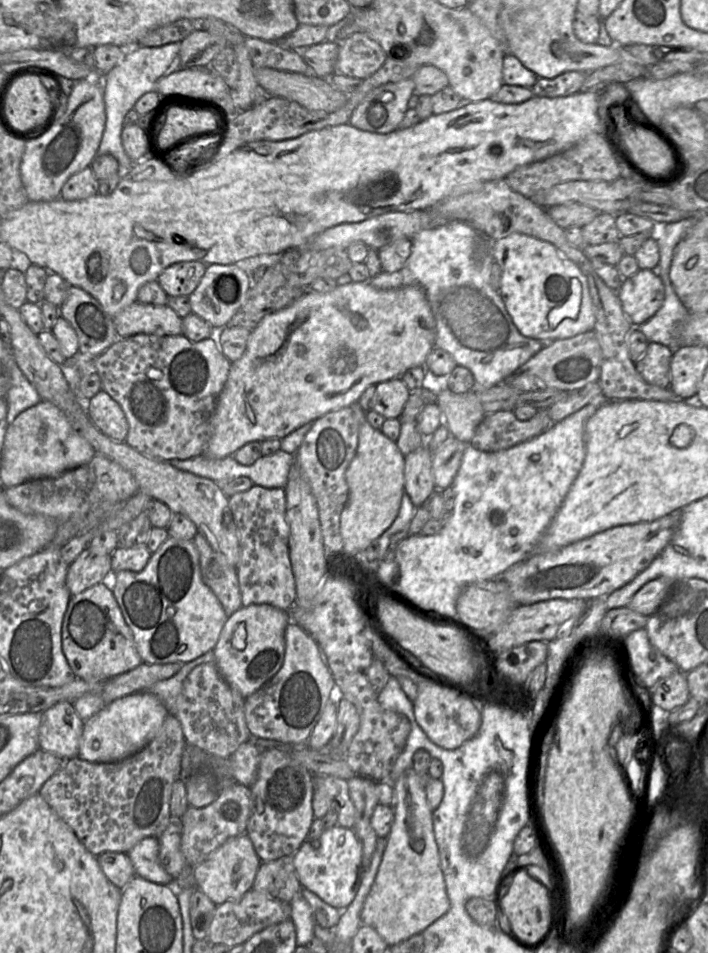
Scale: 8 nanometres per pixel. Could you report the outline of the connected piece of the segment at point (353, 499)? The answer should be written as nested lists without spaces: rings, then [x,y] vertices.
[[[357,402],[349,407],[359,423],[359,434],[355,457],[345,473],[349,489],[348,500],[340,515],[340,534],[343,540],[342,556],[347,561],[355,561],[355,555],[376,541],[397,517],[404,493],[405,462],[396,442],[370,426],[366,413]]]

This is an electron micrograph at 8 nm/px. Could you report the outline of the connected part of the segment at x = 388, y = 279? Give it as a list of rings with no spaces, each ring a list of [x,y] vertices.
[[[458,220],[449,221],[434,229],[423,230],[411,239],[411,254],[402,269],[394,273],[381,271],[369,281],[373,287],[381,290],[399,289],[410,285],[421,286],[436,322],[434,347],[445,350],[457,365],[469,369],[474,376],[477,388],[487,389],[511,375],[540,351],[544,343],[521,335],[515,327],[500,294],[490,285],[490,269],[494,262],[493,240],[487,240],[487,248],[479,252],[477,250],[478,235],[479,232],[472,226]]]

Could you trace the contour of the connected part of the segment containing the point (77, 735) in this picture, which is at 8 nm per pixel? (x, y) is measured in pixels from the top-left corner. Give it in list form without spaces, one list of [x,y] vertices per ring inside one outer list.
[[[61,701],[42,712],[39,749],[63,759],[77,757],[84,727],[73,703]]]

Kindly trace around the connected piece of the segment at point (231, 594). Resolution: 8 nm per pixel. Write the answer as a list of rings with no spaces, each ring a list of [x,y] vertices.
[[[197,531],[193,541],[200,555],[202,579],[217,596],[226,615],[229,617],[242,606],[236,567],[228,563],[226,556],[219,550],[215,538],[210,538],[209,540],[203,532]]]

